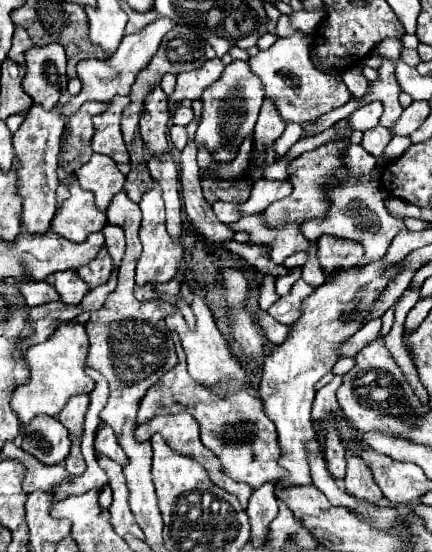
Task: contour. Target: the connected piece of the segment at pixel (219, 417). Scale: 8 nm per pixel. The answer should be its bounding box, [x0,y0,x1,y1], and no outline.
[135,332,287,488]

